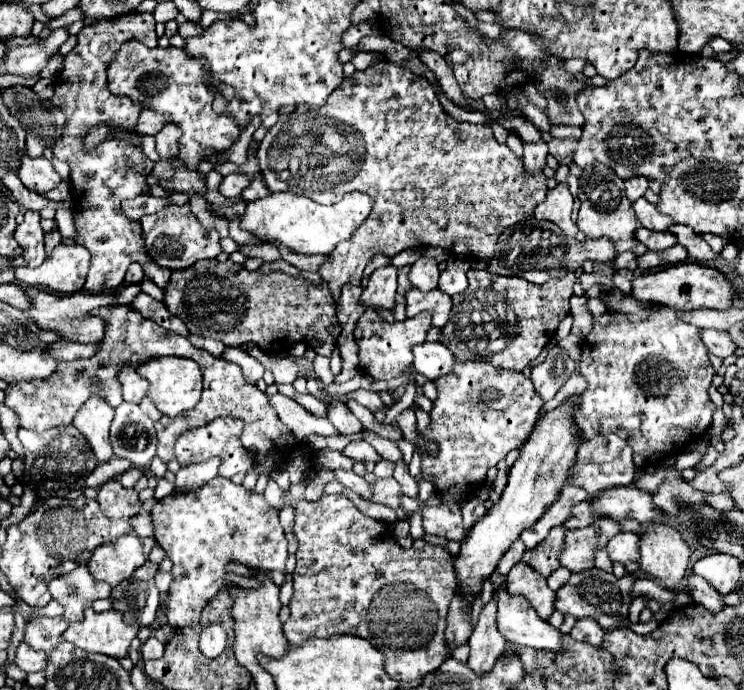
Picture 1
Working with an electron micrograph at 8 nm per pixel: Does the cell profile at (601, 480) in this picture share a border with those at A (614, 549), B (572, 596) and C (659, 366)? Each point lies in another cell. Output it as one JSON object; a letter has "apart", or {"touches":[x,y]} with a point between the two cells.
{"A":"apart","B":"apart","C":{"touches":[621,438]}}

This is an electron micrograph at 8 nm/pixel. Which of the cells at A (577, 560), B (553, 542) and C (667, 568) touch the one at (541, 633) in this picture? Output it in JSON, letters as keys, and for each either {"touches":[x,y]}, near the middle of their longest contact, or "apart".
{"A":"apart","B":"apart","C":"apart"}

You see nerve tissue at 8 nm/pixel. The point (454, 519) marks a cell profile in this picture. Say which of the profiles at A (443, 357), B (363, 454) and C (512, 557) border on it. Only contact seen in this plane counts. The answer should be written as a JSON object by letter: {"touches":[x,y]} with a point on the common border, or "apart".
{"A":{"touches":[445,374]},"B":"apart","C":"apart"}

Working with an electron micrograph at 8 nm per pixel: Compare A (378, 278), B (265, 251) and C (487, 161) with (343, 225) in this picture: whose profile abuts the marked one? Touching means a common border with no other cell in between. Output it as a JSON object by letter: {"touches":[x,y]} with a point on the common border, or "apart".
{"A":"apart","B":{"touches":[268,243]},"C":{"touches":[333,203]}}

